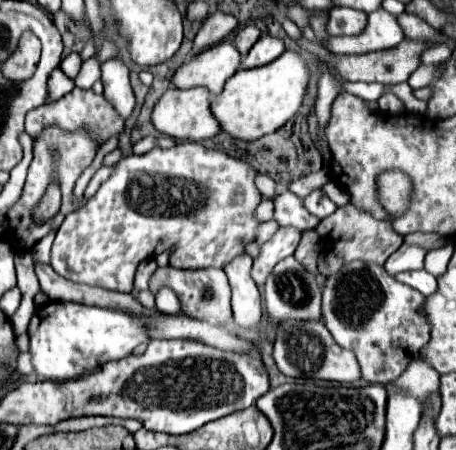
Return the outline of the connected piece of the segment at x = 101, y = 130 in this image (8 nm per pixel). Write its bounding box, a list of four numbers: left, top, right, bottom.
[25,89,124,141]

